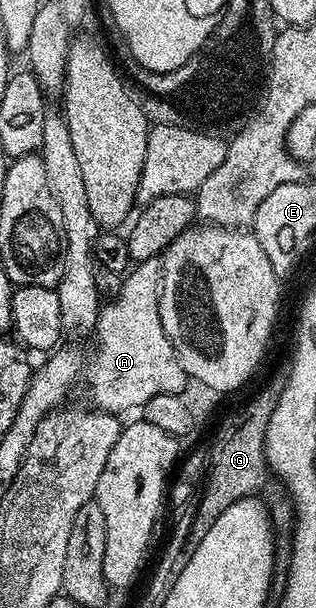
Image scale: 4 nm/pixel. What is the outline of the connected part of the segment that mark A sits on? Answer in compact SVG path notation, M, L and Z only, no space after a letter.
M159 259L139 261L123 277L121 292L100 309L96 316L96 353L92 356L92 400L101 412L125 414L131 408L143 409L150 398L158 394L181 395L184 387L190 384L190 377L184 372L182 362L170 342L166 338L166 330L162 330L160 317L160 285L162 283L162 264Z

